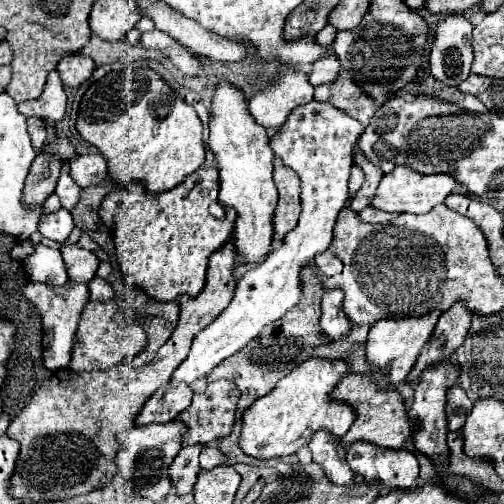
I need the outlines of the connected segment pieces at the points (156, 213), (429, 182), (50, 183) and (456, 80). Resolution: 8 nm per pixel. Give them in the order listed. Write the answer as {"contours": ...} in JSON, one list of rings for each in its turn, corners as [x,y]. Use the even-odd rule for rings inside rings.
{"contours":[[[[200,168],[192,172],[182,184],[162,194],[150,196],[140,184],[132,184],[128,188],[116,188],[104,198],[100,206],[100,218],[106,224],[106,228],[112,230],[112,240],[118,254],[120,270],[128,286],[136,286],[142,292],[146,292],[150,298],[160,302],[176,300],[182,294],[188,294],[188,296],[200,294],[206,282],[208,256],[216,252],[224,242],[230,240],[232,226],[234,226],[234,220],[230,216],[216,220],[208,214],[208,206],[218,200],[218,188],[220,188],[218,172]]],[[[398,166],[394,168],[390,174],[386,174],[380,180],[380,186],[372,198],[372,206],[384,212],[410,212],[410,214],[426,214],[430,212],[434,206],[442,204],[444,198],[458,186],[458,182],[454,182],[452,176],[448,174],[432,174],[432,176],[424,176],[418,174],[414,170],[410,170],[408,166]]],[[[44,150],[34,158],[34,162],[30,166],[30,174],[28,174],[26,184],[24,184],[26,208],[36,208],[36,206],[42,206],[46,202],[46,198],[56,188],[62,166],[64,166],[62,160],[54,158],[54,154],[44,152]]],[[[450,14],[448,18],[440,20],[434,30],[434,42],[430,50],[430,74],[448,86],[458,86],[462,80],[468,78],[470,74],[470,64],[472,64],[472,44],[470,44],[470,32],[472,32],[472,22],[464,18],[462,14]]]]}

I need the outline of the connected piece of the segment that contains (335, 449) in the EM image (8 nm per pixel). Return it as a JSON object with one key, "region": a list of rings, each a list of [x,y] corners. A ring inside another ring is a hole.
{"region":[[[326,430],[314,434],[308,444],[312,460],[324,468],[324,474],[330,482],[338,486],[354,486],[354,472],[346,464],[346,450],[338,444],[338,438],[330,436]]]}

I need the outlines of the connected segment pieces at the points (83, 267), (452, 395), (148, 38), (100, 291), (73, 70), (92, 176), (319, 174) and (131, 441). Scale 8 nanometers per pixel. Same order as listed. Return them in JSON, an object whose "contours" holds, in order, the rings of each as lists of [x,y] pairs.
{"contours":[[[[62,246],[62,256],[68,274],[68,284],[88,284],[98,270],[98,258],[78,246]]],[[[450,386],[448,396],[446,396],[446,420],[448,420],[448,430],[458,432],[470,414],[470,408],[474,402],[470,396],[460,388],[460,386]]],[[[152,30],[140,36],[140,44],[148,50],[166,50],[172,44],[172,38],[166,32],[160,30]]],[[[98,276],[90,282],[88,290],[90,290],[90,298],[92,300],[112,300],[112,296],[114,296],[112,286],[106,280],[98,278]]],[[[72,54],[58,62],[58,72],[62,76],[64,86],[68,88],[78,88],[82,82],[86,82],[92,76],[94,68],[94,62],[80,54]]],[[[80,154],[70,164],[70,176],[78,182],[78,186],[94,186],[106,180],[108,166],[100,154]]],[[[312,100],[294,108],[280,132],[270,136],[272,152],[300,178],[300,222],[282,238],[282,244],[278,244],[262,264],[246,270],[238,278],[230,304],[212,324],[196,334],[192,342],[192,354],[188,354],[186,360],[176,368],[170,380],[172,384],[192,384],[198,378],[206,378],[214,366],[242,350],[264,326],[280,320],[292,306],[298,304],[302,296],[300,268],[330,246],[336,216],[348,202],[348,178],[354,164],[352,148],[362,132],[364,126],[344,110],[328,102]]],[[[172,420],[166,424],[148,424],[148,426],[136,426],[124,434],[120,434],[122,450],[116,454],[116,466],[126,478],[126,486],[144,498],[150,498],[154,502],[162,500],[170,488],[170,474],[168,468],[176,454],[182,450],[182,436],[186,434],[186,426],[180,420]]]]}

